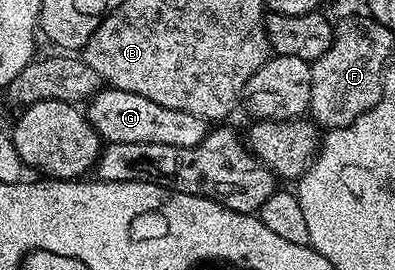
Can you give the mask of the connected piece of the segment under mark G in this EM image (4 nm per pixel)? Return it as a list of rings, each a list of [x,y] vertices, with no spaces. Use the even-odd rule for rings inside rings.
[[[104,87],[85,105],[88,124],[107,143],[169,143],[169,147],[194,147],[209,132],[209,122],[203,117],[189,115],[189,111],[173,111],[137,95],[133,91],[121,91]]]

